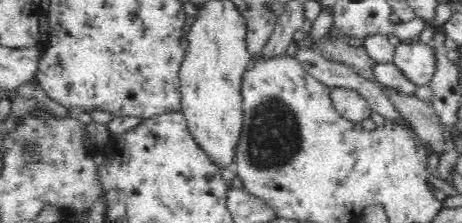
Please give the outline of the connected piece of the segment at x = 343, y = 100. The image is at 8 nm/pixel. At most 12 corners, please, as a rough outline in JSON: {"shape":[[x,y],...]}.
{"shape":[[331,87],[334,108],[348,121],[371,119],[373,109],[360,92]]}

